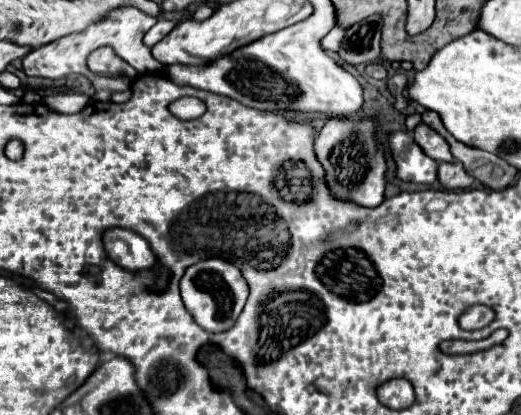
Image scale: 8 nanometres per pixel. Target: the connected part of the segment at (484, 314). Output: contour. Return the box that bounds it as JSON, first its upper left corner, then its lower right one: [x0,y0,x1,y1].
[460,306,494,330]

